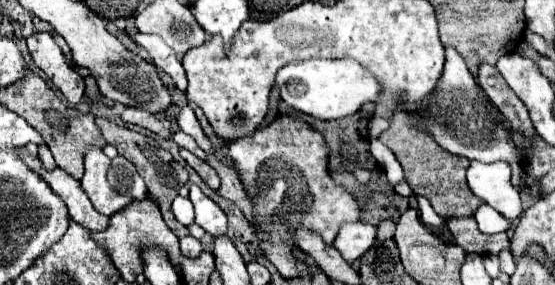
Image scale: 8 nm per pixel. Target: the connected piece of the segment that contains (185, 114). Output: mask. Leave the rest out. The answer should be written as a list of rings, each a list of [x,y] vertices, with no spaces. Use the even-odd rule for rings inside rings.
[[[188,105],[180,107],[180,113],[178,113],[178,117],[176,117],[176,119],[178,119],[180,129],[182,129],[184,133],[192,135],[192,137],[196,139],[196,143],[198,143],[206,153],[210,153],[210,151],[212,151],[212,145],[210,145],[208,137],[202,133],[202,129],[200,129],[200,125],[198,125],[198,119],[196,119],[194,111],[192,111]]]

